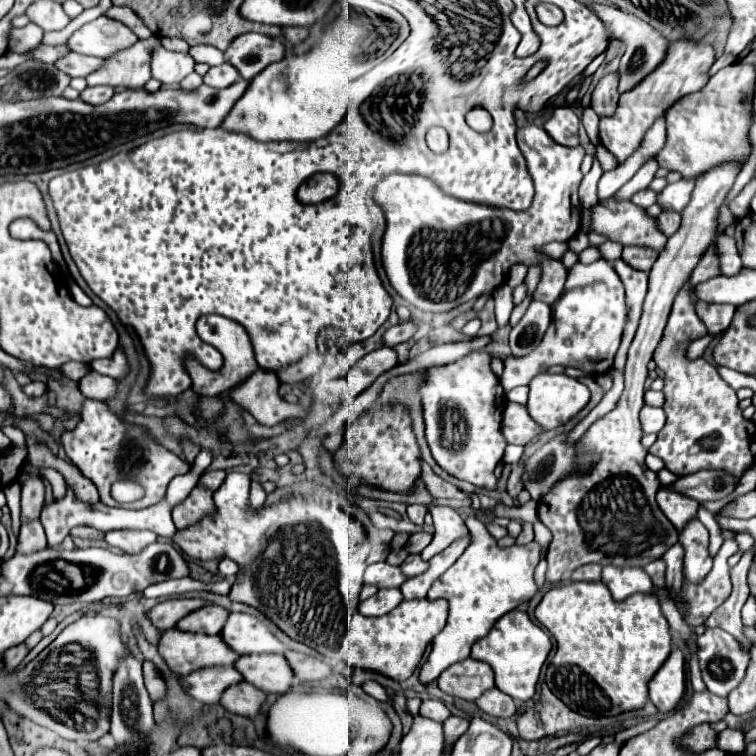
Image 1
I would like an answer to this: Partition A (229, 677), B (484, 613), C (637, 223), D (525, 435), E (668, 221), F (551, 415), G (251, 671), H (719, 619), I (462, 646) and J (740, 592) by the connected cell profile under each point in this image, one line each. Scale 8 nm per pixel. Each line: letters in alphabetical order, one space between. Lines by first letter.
A
B I
C
D
E
F
G
H J

